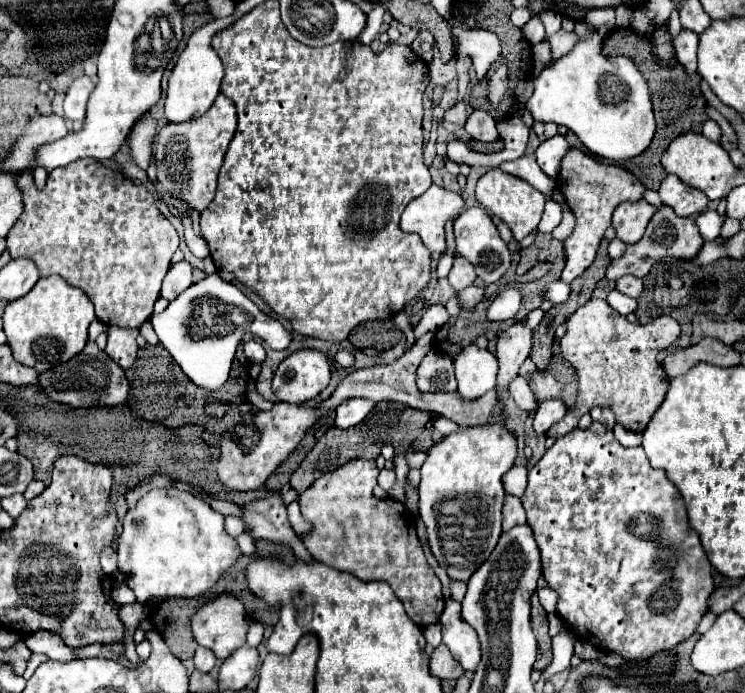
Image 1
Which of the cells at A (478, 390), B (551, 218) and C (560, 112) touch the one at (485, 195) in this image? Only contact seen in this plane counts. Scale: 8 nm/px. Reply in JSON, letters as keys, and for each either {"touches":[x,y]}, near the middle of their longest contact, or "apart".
{"A":"apart","B":{"touches":[542,213]},"C":"apart"}

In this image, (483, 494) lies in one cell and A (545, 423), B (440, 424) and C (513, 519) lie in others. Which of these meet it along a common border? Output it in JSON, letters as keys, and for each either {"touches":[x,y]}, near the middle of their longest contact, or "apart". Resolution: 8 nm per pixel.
{"A":"apart","B":{"touches":[455,431]},"C":{"touches":[501,512]}}

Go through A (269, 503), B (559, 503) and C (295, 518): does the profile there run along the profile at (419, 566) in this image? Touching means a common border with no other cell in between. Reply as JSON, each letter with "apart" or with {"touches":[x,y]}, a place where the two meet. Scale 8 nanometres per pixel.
{"A":{"touches":[306,548]},"B":"apart","C":{"touches":[306,519]}}

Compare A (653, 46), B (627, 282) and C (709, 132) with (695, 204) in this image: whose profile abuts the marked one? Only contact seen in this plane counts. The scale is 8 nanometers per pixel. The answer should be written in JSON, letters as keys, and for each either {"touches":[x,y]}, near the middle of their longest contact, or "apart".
{"A":{"touches":[660,182]},"B":"apart","C":"apart"}

